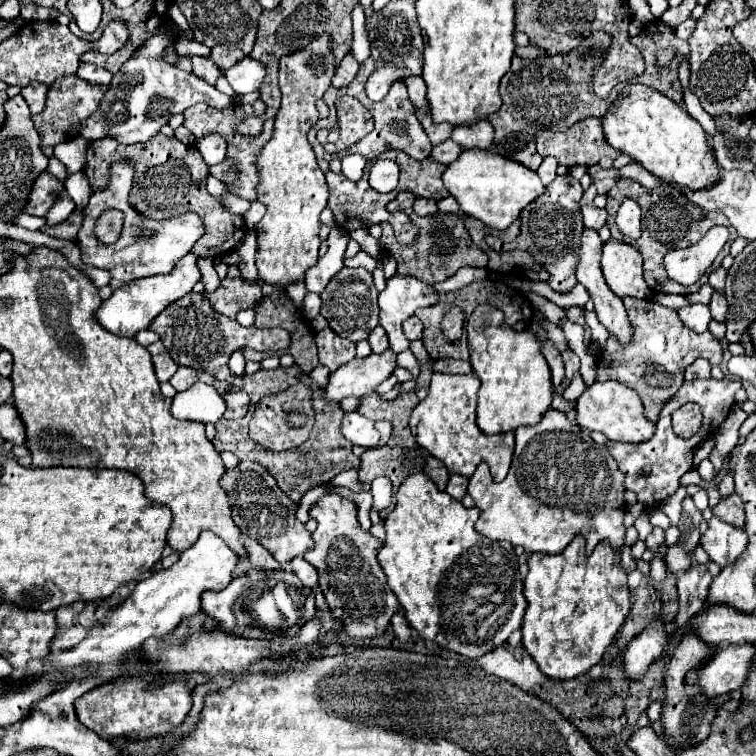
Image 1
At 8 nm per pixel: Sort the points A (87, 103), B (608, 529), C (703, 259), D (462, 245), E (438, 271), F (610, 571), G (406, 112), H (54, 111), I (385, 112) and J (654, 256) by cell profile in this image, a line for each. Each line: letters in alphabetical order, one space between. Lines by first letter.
A H
B
C
D E
F
G I
J

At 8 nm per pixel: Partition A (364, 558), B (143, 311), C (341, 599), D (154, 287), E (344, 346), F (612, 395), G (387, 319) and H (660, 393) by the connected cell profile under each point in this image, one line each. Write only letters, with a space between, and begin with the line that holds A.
A C
B D
E
F
G
H

